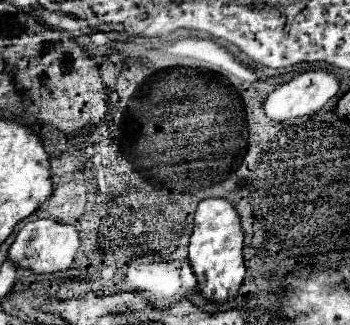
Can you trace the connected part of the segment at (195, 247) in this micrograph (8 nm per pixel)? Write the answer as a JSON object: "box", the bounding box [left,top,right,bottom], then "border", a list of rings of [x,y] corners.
{"box":[188,199,244,303],"border":[[[204,199],[194,215],[194,231],[188,245],[188,261],[198,281],[198,289],[204,299],[214,303],[226,303],[236,299],[244,281],[240,217],[236,209],[224,199]]]}

